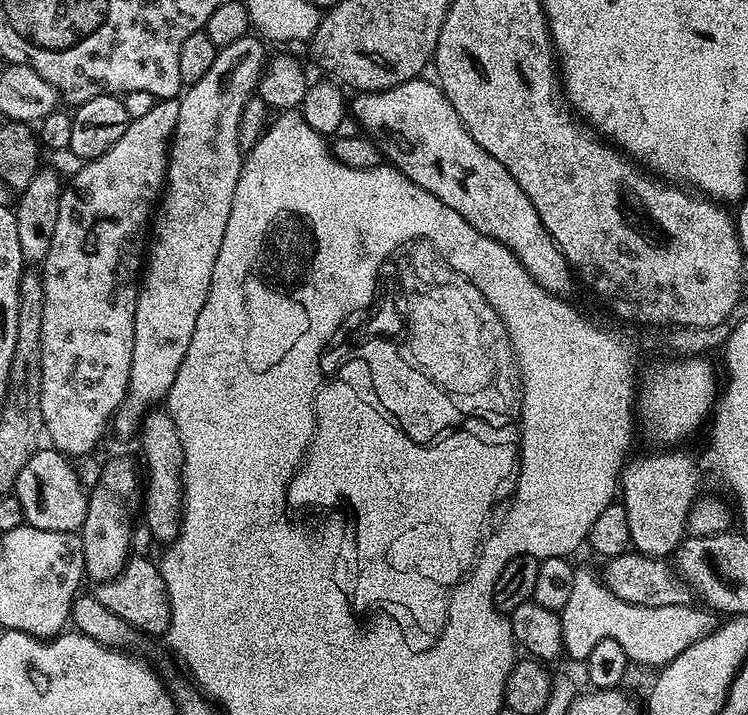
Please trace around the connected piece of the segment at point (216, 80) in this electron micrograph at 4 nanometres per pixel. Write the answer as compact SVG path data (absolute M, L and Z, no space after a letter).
M256 34L238 38L238 42L230 42L217 51L214 66L206 70L203 78L187 85L179 97L178 122L168 149L166 187L158 204L158 215L150 228L146 263L138 284L134 314L134 358L130 362L128 392L116 407L110 425L111 431L116 431L124 440L131 436L133 439L139 433L145 416L159 405L156 404L159 400L161 403L167 397L170 386L174 386L174 378L178 378L178 366L182 366L182 358L186 358L198 314L202 314L202 306L206 306L214 262L218 262L222 234L226 234L226 218L230 218L230 206L234 202L234 186L238 186L240 177L242 150L238 146L238 122L242 118L242 106L246 106L248 97L255 93L256 84L264 70L264 47L265 41Z

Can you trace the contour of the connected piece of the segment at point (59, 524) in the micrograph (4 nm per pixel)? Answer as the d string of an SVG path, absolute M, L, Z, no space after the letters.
M51 446L37 447L16 479L14 495L22 506L25 525L38 530L79 533L84 527L89 493L72 469L73 461Z

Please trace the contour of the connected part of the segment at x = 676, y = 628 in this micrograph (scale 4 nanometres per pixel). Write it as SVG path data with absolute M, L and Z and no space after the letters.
M597 578L586 580L586 582L574 582L570 599L561 612L563 622L563 642L565 653L580 661L586 660L595 646L604 640L613 640L626 650L629 661L636 664L658 664L665 666L672 660L678 658L688 646L692 646L699 639L706 638L718 627L717 613L707 607L692 608L691 603L679 604L678 606L654 606L653 608L643 608L634 606L630 602L622 602L612 591L603 585Z

